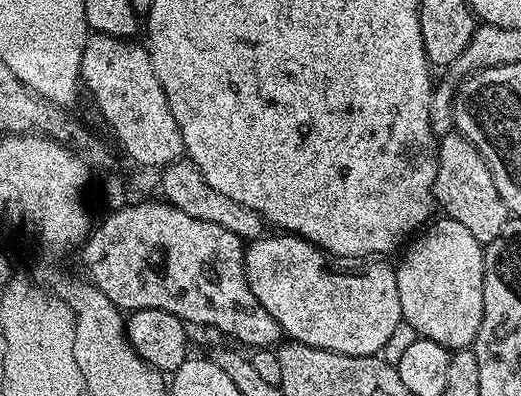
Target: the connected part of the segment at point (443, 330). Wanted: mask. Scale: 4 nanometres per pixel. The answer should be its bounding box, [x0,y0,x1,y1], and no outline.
[396,219,485,350]

